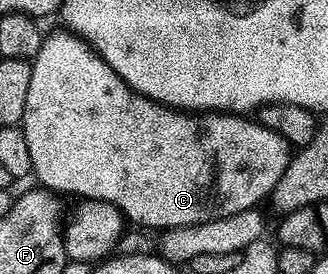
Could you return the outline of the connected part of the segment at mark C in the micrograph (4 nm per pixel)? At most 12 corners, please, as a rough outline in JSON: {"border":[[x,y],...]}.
{"border":[[48,33],[38,185],[144,231],[253,210],[289,161],[250,117],[139,94]]}

